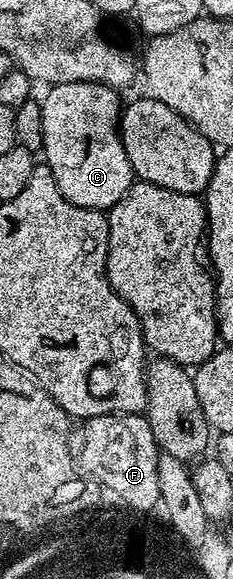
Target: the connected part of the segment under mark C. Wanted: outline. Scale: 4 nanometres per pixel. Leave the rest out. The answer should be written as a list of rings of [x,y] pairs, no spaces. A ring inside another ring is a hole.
[[[94,82],[54,84],[42,96],[43,159],[58,182],[58,190],[70,202],[83,208],[113,208],[134,182],[130,158],[126,158],[118,121],[121,93]]]

